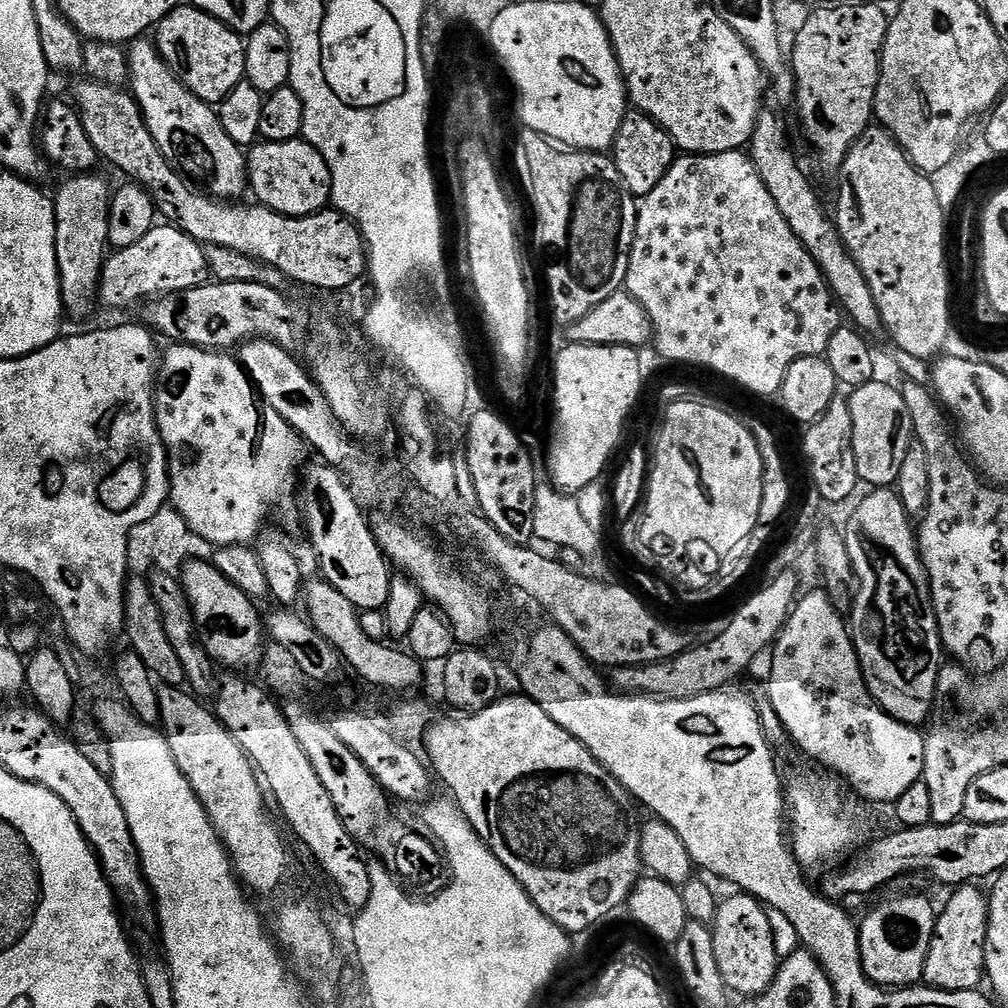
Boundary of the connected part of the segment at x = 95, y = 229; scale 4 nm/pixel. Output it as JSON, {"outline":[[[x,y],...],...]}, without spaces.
{"outline":[[[76,174],[54,192],[56,205],[56,253],[60,293],[67,319],[88,320],[100,300],[100,276],[110,252],[108,211],[113,189],[97,174]]]}

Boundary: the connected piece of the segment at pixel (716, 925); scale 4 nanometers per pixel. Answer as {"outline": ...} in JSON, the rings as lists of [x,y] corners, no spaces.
{"outline":[[[747,894],[723,897],[716,911],[716,917],[710,925],[714,938],[714,958],[718,958],[718,970],[724,979],[725,989],[729,993],[737,992],[740,998],[760,996],[774,982],[781,957],[776,956],[776,940],[772,937],[772,920],[769,909],[759,900]]]}

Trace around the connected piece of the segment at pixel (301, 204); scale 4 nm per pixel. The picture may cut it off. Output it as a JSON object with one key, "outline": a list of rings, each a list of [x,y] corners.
{"outline":[[[303,138],[257,143],[246,159],[250,192],[265,208],[272,208],[284,216],[309,216],[311,212],[321,211],[332,199],[330,170],[322,154]]]}

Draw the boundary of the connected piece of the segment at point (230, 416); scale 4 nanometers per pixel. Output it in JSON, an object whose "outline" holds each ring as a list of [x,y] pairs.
{"outline":[[[176,342],[171,345],[172,349],[168,353],[163,353],[162,363],[158,368],[158,387],[154,393],[156,397],[156,428],[160,431],[160,437],[164,443],[165,450],[168,451],[168,477],[170,478],[171,507],[175,508],[178,514],[185,519],[190,530],[204,540],[205,545],[225,546],[225,545],[255,545],[268,523],[268,515],[275,508],[280,508],[283,504],[288,504],[292,500],[292,495],[298,492],[298,470],[303,469],[310,460],[310,449],[307,441],[297,434],[286,418],[278,414],[278,410],[270,407],[257,392],[252,379],[244,371],[244,365],[239,359],[230,357],[220,350],[205,350],[196,348],[192,344]]]}

